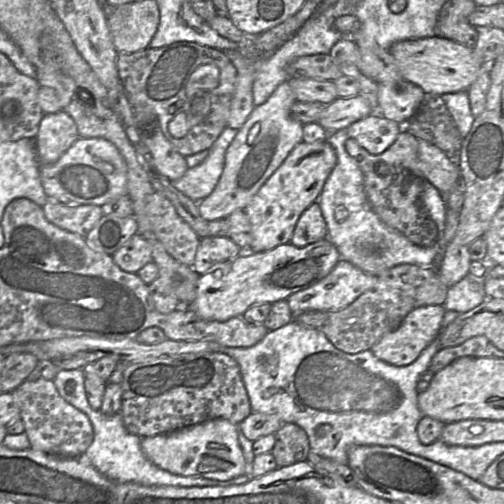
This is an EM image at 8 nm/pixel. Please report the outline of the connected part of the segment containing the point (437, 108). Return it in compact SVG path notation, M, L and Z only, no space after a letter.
M426 94L407 123L417 139L429 142L457 161L463 137L440 95Z

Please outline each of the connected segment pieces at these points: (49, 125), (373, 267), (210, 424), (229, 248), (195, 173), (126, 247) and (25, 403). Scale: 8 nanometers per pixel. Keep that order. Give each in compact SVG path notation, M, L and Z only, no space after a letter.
M64 110L44 114L35 137L41 165L58 161L78 138L76 123Z
M346 129L329 132L327 135L326 141L334 148L337 162L317 201L327 225L327 238L337 248L340 258L344 257L360 270L378 277L386 272L378 271L384 235L390 230L398 230L386 225L372 209L364 191L363 173L356 159L345 150L348 138Z
M215 418L199 424L183 427L169 433L142 437L141 449L156 466L173 474L227 481L249 473L249 468L239 443L239 427L227 419Z
M205 237L199 242L192 268L200 275L218 263L233 260L240 255L241 248L229 237Z
M225 127L209 148L208 156L199 165L188 168L186 173L172 184L183 194L196 202L206 198L217 185L224 169L228 146L239 129Z
M137 233L119 248L112 258L123 271L136 273L143 266L152 262L151 243Z
M26 380L10 393L19 407L19 419L25 425L31 449L62 457L78 457L89 448L94 437L90 419L60 396L52 380Z

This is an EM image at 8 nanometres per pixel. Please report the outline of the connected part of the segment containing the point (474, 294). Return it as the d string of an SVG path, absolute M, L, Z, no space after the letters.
M468 273L460 281L448 287L443 307L446 310L464 313L484 301L483 278L477 278Z

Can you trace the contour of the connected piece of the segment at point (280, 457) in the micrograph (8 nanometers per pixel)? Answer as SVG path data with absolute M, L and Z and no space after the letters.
M283 423L275 433L276 442L272 449L277 467L285 467L306 461L310 452L307 433L294 423Z

